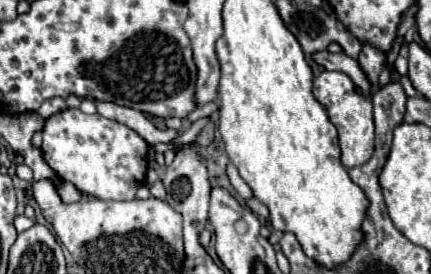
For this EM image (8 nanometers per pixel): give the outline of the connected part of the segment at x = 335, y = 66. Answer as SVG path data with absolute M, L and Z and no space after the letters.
M314 53L312 59L320 65L324 65L328 71L342 71L346 75L350 75L350 79L356 83L356 87L362 91L362 95L370 97L370 91L372 91L372 83L370 79L366 77L366 73L362 71L360 63L352 57L348 57L346 53Z

